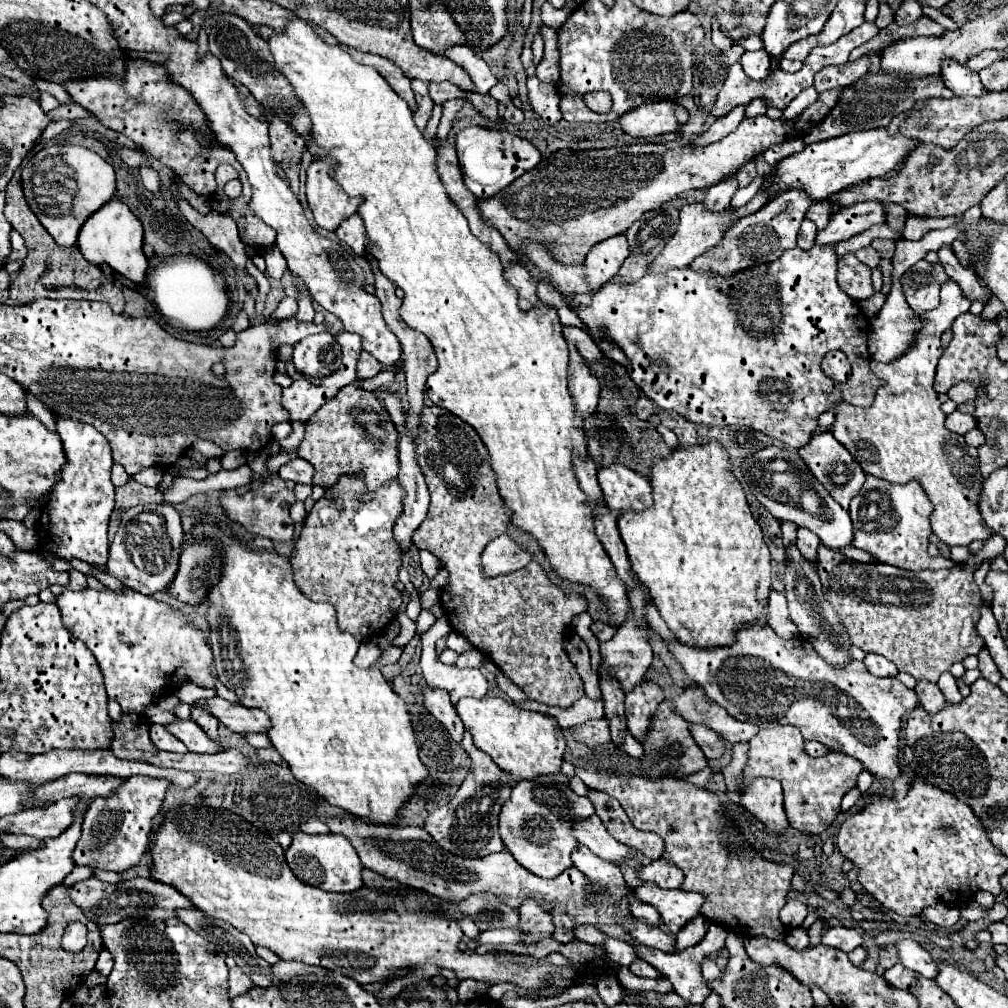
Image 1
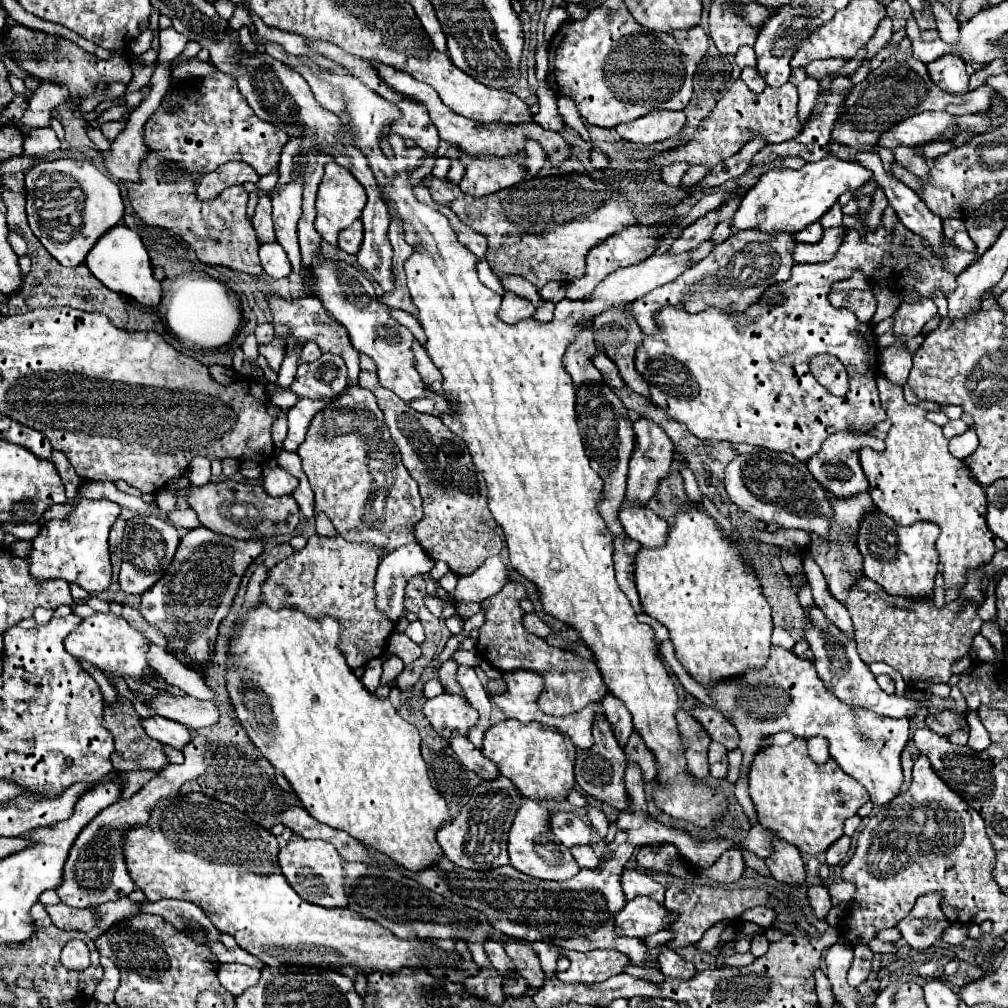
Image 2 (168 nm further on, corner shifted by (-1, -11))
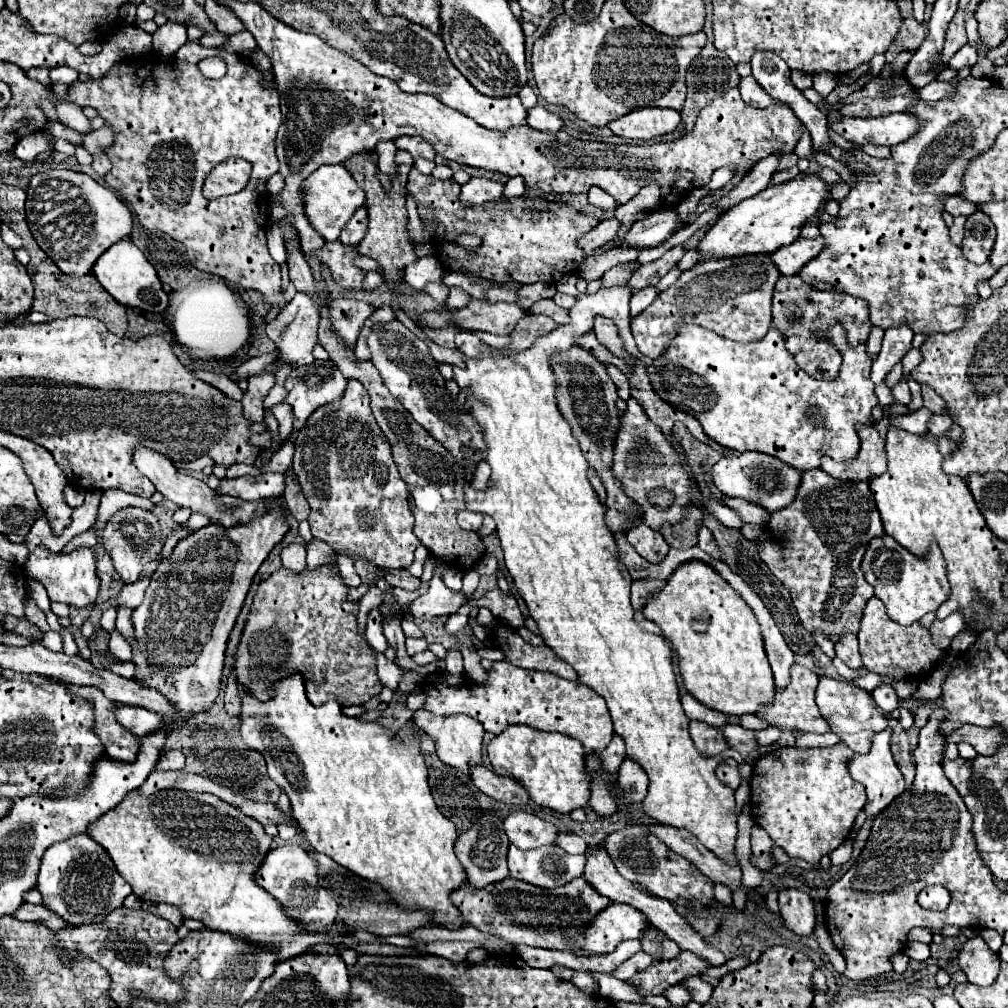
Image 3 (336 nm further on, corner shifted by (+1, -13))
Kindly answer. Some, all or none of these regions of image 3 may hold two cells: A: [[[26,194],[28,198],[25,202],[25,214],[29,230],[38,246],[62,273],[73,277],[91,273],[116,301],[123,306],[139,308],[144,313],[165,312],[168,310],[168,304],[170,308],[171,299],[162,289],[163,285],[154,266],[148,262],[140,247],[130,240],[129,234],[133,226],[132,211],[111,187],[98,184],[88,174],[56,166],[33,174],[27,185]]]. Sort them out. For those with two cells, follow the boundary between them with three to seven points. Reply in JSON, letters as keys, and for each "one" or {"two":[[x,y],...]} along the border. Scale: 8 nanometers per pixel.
{"A":{"two":[[128,237],[122,237],[110,245],[95,260],[90,270],[91,272]]}}

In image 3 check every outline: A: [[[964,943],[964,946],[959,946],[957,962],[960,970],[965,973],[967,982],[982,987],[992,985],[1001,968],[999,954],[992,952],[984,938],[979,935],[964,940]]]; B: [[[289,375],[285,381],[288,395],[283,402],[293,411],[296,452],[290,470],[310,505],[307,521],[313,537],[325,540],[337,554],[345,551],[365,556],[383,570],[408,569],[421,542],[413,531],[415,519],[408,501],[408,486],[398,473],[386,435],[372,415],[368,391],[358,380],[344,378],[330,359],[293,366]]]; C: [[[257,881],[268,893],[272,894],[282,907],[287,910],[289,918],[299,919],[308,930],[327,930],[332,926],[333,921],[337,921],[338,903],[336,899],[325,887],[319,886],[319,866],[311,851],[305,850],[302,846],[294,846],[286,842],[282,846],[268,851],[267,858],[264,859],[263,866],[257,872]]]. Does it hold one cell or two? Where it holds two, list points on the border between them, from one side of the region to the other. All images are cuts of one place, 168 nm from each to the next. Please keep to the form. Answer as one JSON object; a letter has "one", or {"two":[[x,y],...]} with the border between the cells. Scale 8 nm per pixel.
{"A":"one","B":{"two":[[348,379],[340,398],[320,405],[306,419],[303,426],[295,432]]},"C":"one"}

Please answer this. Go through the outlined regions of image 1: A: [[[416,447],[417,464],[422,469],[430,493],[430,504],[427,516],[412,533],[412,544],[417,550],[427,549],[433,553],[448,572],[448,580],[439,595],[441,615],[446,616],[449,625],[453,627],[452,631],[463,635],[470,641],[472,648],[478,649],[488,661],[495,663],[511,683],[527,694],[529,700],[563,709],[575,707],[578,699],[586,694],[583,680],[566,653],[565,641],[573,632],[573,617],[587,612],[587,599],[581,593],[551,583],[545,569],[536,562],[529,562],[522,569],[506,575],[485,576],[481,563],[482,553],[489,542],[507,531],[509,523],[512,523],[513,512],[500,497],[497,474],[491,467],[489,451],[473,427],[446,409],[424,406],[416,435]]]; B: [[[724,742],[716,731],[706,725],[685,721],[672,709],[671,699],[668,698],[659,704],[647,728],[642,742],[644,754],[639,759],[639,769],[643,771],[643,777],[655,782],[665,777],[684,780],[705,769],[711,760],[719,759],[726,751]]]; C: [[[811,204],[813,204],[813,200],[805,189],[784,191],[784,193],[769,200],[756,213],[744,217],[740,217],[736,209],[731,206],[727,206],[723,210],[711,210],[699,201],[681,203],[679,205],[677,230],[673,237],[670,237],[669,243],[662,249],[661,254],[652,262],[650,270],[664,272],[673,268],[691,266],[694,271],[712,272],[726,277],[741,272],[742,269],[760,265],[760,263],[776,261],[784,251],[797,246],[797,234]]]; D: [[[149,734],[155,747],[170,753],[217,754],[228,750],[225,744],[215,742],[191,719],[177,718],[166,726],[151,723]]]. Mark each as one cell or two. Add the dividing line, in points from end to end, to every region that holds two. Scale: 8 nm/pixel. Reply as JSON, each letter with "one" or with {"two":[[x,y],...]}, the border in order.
{"A":"one","B":{"two":[[690,724],[688,726],[690,735],[709,762]]},"C":{"two":[[740,217],[718,244],[697,256],[690,265]]},"D":{"two":[[166,726],[185,745],[188,751]]}}

